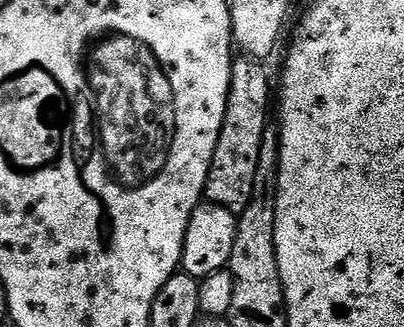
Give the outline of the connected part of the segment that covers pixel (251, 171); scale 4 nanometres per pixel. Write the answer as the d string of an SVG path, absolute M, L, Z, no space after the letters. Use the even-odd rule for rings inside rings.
M234 60L231 71L231 87L227 95L227 111L223 119L223 127L219 135L219 143L215 147L215 155L209 164L209 174L205 184L204 200L210 205L218 205L227 211L240 215L251 203L255 187L255 171L259 167L259 151L263 147L263 135L269 121L269 73L260 60Z

